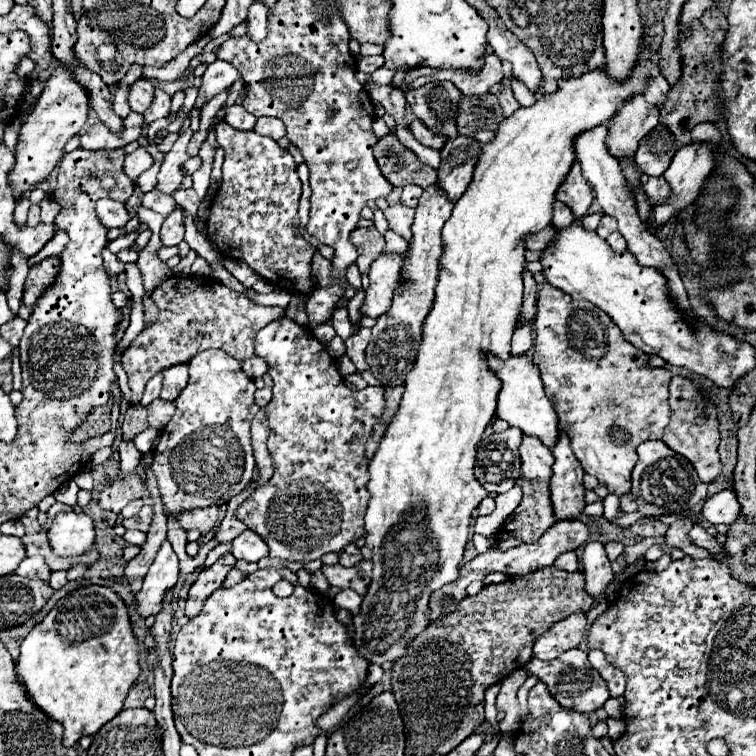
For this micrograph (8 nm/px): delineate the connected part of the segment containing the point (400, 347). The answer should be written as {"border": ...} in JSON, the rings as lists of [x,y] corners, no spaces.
{"border":[[[431,184],[429,188],[423,190],[419,204],[417,204],[417,214],[415,222],[411,226],[413,230],[413,240],[409,244],[409,256],[407,256],[407,266],[405,266],[405,280],[407,284],[399,290],[399,294],[393,296],[391,308],[377,318],[377,324],[373,326],[373,336],[367,346],[367,362],[371,372],[381,380],[383,386],[399,386],[405,382],[405,376],[411,372],[417,350],[421,346],[421,328],[427,312],[431,310],[433,298],[435,298],[435,286],[439,278],[439,258],[443,254],[443,238],[441,238],[441,228],[451,216],[453,202],[447,198],[445,190],[439,188],[439,184]]]}

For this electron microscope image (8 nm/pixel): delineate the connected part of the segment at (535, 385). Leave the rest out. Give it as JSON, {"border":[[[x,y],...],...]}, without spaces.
{"border":[[[527,354],[521,356],[509,356],[507,360],[501,360],[499,356],[485,356],[489,368],[497,374],[497,378],[503,382],[499,396],[497,396],[497,416],[509,422],[509,426],[519,428],[523,434],[533,434],[537,436],[545,446],[553,446],[559,434],[557,428],[557,416],[555,410],[545,396],[543,382],[541,382],[541,372],[533,364],[533,360]]]}

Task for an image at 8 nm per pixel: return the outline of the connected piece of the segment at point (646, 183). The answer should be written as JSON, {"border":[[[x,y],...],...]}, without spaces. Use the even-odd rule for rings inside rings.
{"border":[[[641,176],[641,184],[645,188],[645,194],[649,196],[651,204],[667,204],[667,200],[671,198],[671,186],[669,182],[659,176],[659,178],[653,178],[653,176]]]}

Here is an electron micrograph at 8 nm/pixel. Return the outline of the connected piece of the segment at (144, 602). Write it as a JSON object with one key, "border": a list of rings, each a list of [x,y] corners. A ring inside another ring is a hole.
{"border":[[[165,540],[145,576],[143,588],[137,592],[137,604],[143,618],[149,614],[157,614],[161,608],[161,600],[167,588],[173,588],[179,574],[179,560],[171,548],[171,542]]]}

